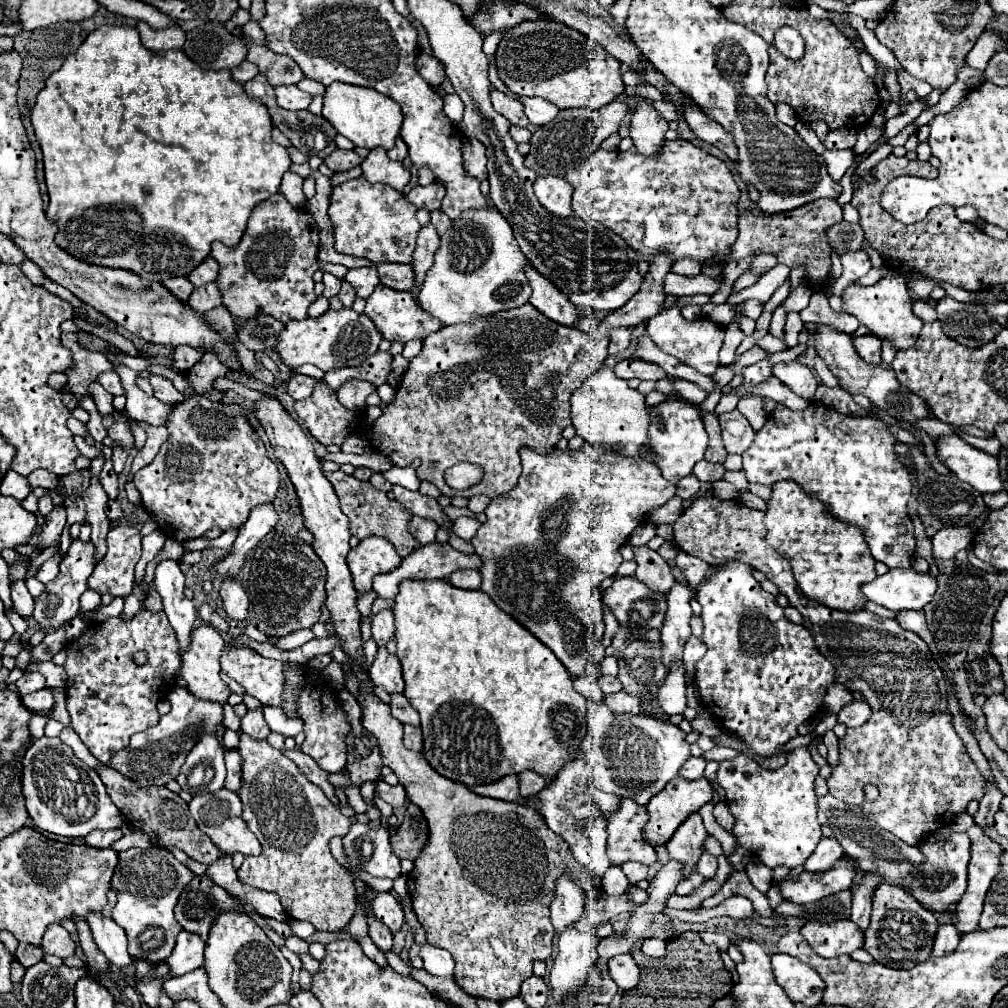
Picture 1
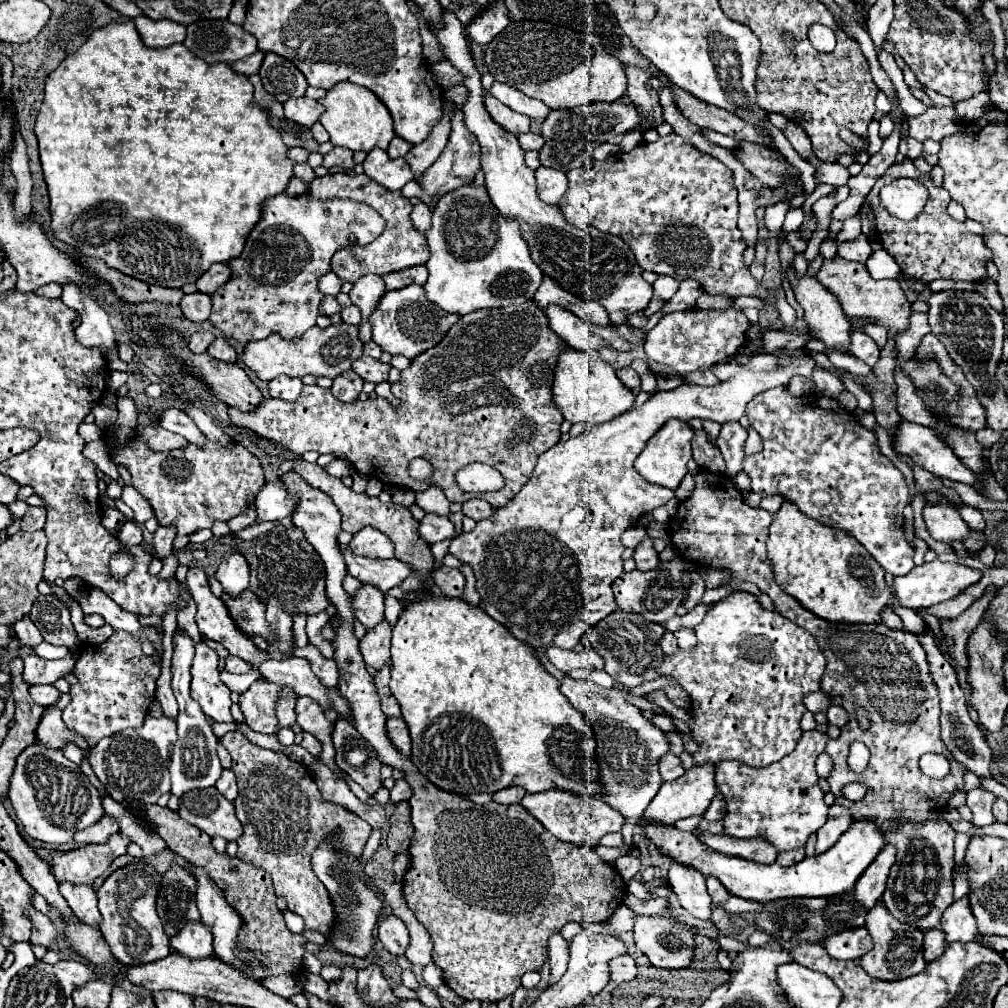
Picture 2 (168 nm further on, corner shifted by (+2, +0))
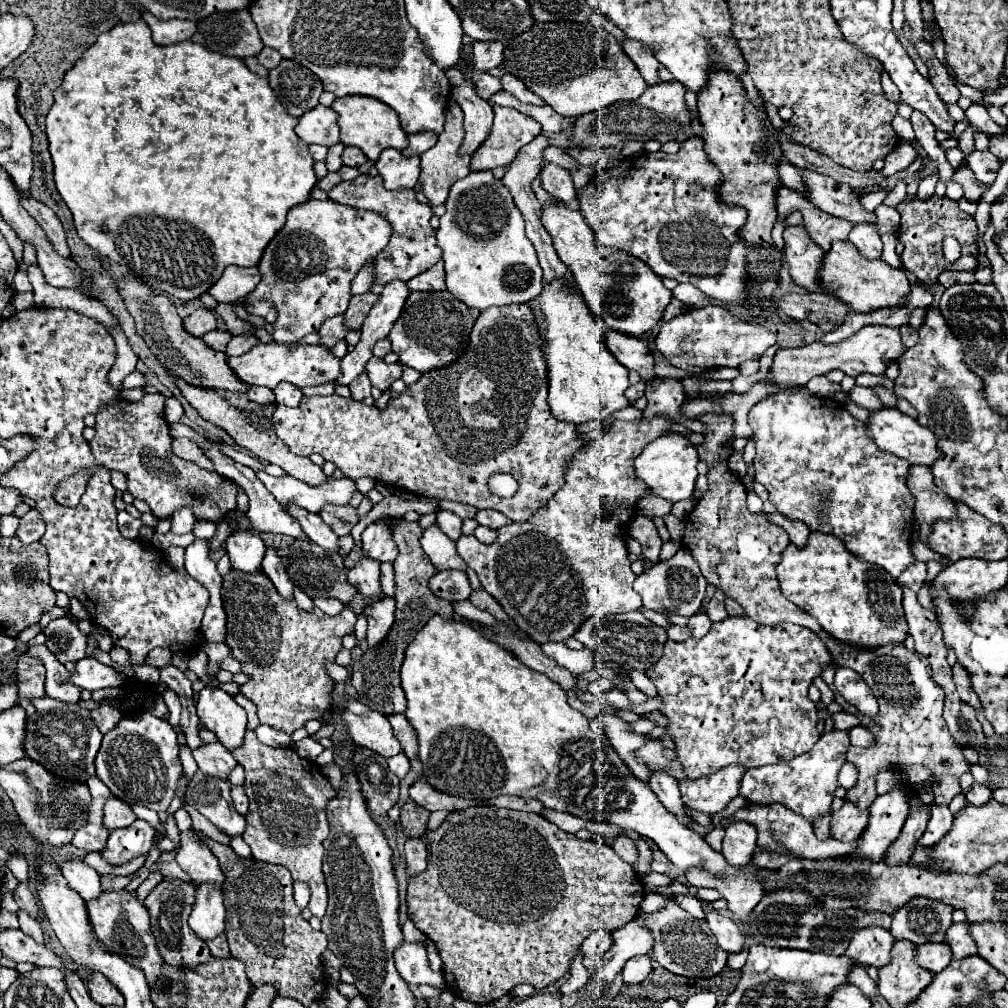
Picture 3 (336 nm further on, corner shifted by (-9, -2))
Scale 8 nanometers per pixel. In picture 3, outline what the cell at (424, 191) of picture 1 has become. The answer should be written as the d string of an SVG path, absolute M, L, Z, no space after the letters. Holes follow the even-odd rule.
M464 82L462 86L452 90L458 106L464 112L464 142L460 146L460 156L474 156L476 150L482 146L482 142L488 138L492 128L492 106L488 106L486 100L482 100L474 90L470 82Z

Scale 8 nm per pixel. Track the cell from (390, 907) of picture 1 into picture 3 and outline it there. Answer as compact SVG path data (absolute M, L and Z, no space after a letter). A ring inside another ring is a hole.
M404 940L396 950L394 950L394 960L400 976L408 984L430 984L440 990L446 988L442 972L432 972L428 966L428 956L426 956L426 946L422 942L408 942Z

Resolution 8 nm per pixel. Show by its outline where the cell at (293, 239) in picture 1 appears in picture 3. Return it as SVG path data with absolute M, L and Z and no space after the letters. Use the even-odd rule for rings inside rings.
M306 200L294 208L290 208L284 228L274 236L274 240L266 246L258 270L262 274L260 284L256 290L252 290L246 298L242 298L242 306L252 304L254 300L270 300L276 306L278 318L272 324L272 338L280 344L296 344L310 332L318 332L322 322L326 318L332 318L332 314L342 314L348 308L348 302L352 298L350 284L358 270L366 264L366 260L374 258L384 246L388 244L392 234L392 224L388 220L372 210L352 208L344 206L334 200Z

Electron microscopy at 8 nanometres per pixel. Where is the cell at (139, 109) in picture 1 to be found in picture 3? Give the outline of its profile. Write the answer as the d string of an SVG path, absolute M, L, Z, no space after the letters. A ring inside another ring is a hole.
M144 18L136 20L134 24L120 24L120 26L116 26L116 28L118 28L118 30L116 30L116 40L104 40L104 34L100 34L100 38L96 40L96 44L92 44L92 46L80 56L80 60L76 62L76 66L72 66L72 70L66 72L66 76L64 76L60 88L54 90L54 104L52 104L52 108L50 108L48 116L46 116L46 134L48 134L48 142L50 142L50 154L52 154L52 160L54 160L54 180L56 180L56 188L58 188L62 200L66 202L66 206L70 208L70 212L72 212L72 216L74 216L74 228L76 228L78 236L80 236L88 246L92 246L96 252L100 252L102 256L110 258L112 262L130 268L130 272L136 274L140 280L144 280L152 290L168 292L170 296L180 298L180 300L192 300L192 298L196 298L196 296L208 292L208 288L222 276L222 272L224 272L226 266L230 266L230 264L236 264L236 266L256 266L256 264L258 264L258 260L260 260L260 256L262 256L266 244L268 244L268 242L274 238L274 234L284 226L284 222L286 222L286 212L288 212L292 206L296 206L296 204L308 200L308 194L310 194L310 190L314 188L314 184L316 184L316 180L318 180L316 174L314 174L314 170L312 170L312 162L314 162L314 160L312 160L310 154L308 154L308 144L306 144L304 140L300 140L300 138L296 136L296 132L294 132L294 126L296 126L298 120L292 118L292 116L288 116L288 112L280 106L280 102L276 102L276 96L274 96L274 92L272 92L268 80L256 76L254 72L250 72L242 60L238 60L238 58L228 58L228 56L210 52L210 50L206 50L204 46L200 46L200 44L196 44L196 42L192 42L192 40L180 42L180 44L174 44L174 46L158 46L158 44L152 42L152 38L150 38L150 28L148 28L148 24L144 22Z

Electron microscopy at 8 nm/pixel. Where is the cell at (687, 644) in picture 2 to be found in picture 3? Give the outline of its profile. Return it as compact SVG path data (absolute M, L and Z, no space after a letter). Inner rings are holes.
M704 612L694 614L694 616L688 620L688 628L692 630L692 638L702 638L702 636L706 636L706 632L710 630L710 626L712 626L712 620L710 620Z

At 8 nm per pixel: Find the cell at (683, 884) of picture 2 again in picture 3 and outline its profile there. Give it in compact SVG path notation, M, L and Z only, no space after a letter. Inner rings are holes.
M704 908L706 912L706 922L708 922L708 928L712 930L712 934L718 938L718 944L720 948L726 952L726 954L736 954L744 948L744 934L740 930L740 926L730 920L730 918L724 918L720 916L714 908Z

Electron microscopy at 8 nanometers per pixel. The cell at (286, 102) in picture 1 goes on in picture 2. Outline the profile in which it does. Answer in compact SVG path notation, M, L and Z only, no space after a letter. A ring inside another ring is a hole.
M305 96L285 102L283 108L285 108L285 118L289 118L295 124L305 126L305 128L311 128L325 110L317 100L311 100L311 98L305 98Z

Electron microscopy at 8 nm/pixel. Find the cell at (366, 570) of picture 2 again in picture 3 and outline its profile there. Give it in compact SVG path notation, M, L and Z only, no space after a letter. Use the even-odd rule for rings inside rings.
M290 506L290 510L288 510L296 520L300 520L300 524L302 524L302 530L304 530L304 534L310 538L310 540L314 540L318 546L322 546L322 548L326 548L326 550L330 550L330 552L336 552L336 554L340 554L342 556L342 560L346 560L348 558L348 554L342 554L340 552L340 536L336 536L334 532L332 532L332 528L318 516L318 514L310 514L310 512L306 512L304 508L298 508L298 506Z

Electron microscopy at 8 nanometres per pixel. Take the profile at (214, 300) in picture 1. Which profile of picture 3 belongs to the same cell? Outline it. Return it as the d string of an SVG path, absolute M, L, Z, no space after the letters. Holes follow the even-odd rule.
M200 308L196 312L192 312L188 318L184 318L184 328L196 336L196 338L202 338L206 332L210 330L216 330L216 316L212 310L208 308Z

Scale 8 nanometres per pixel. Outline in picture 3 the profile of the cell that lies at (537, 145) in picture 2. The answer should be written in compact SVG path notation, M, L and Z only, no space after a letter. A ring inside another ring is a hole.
M546 146L542 154L544 154L544 162L554 162L554 164L564 166L564 168L568 168L568 170L576 168L574 158L568 156L568 154L566 154L562 148L558 148L558 146Z

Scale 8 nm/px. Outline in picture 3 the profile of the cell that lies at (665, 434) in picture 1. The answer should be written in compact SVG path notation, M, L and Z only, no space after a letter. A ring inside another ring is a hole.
M666 434L656 438L654 442L650 442L644 452L636 458L634 466L636 466L636 476L640 480L644 480L654 494L670 500L670 502L678 502L678 500L686 500L692 496L694 492L694 482L698 478L696 472L696 464L700 462L696 446L690 444L690 440L682 434Z

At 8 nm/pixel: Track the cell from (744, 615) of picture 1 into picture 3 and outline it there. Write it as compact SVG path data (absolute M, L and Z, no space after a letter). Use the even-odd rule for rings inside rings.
M736 616L714 622L710 632L700 640L668 640L660 662L656 662L646 676L664 698L660 712L670 718L670 738L676 744L676 754L686 776L700 778L724 766L740 764L744 768L758 768L764 764L788 762L808 752L820 738L816 728L818 708L808 698L808 688L814 678L832 664L832 654L812 630L790 622L762 626L748 616Z

